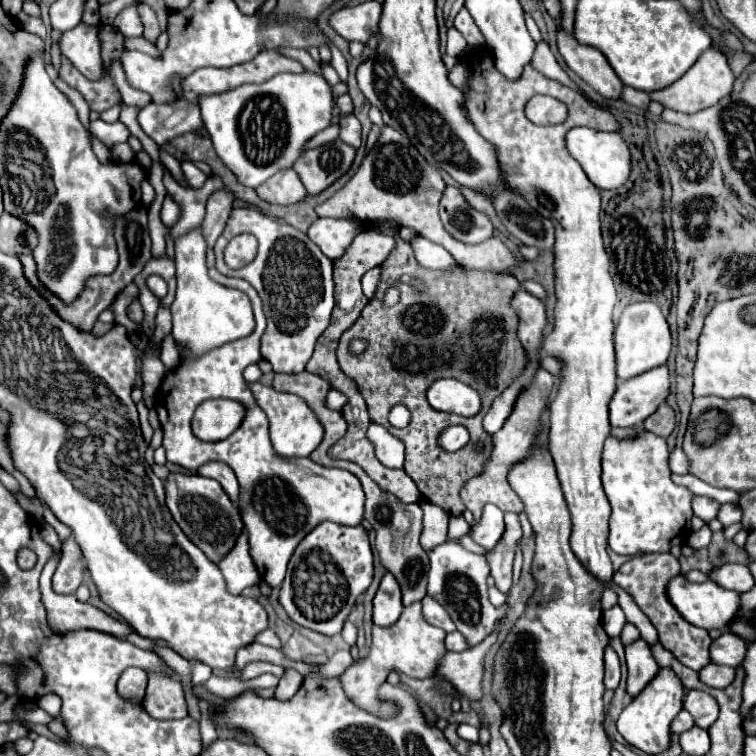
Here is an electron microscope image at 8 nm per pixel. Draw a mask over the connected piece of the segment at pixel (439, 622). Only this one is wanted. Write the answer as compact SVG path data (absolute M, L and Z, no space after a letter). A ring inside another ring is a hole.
M426 596L426 598L422 600L422 606L424 606L424 620L426 620L428 624L438 626L438 628L442 628L444 632L454 632L454 630L456 630L456 626L454 626L454 622L450 620L448 612L446 612L436 600L432 600L430 596Z

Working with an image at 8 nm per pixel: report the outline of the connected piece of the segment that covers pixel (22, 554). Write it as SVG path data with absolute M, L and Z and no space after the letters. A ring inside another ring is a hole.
M22 548L18 552L18 566L22 570L30 570L30 568L34 568L34 564L36 564L36 554L32 550L28 550L28 548Z

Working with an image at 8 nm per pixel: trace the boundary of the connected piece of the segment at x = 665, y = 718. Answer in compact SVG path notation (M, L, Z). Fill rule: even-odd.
M660 668L654 680L650 680L644 690L622 710L618 718L618 732L630 746L646 754L658 754L666 750L670 740L670 722L682 710L682 696L684 688L678 676L670 668Z

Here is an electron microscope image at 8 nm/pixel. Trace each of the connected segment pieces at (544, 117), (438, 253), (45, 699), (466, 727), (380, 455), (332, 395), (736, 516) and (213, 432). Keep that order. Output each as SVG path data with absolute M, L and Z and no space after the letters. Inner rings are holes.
M532 96L524 108L524 114L532 124L538 126L560 124L566 118L566 106L550 96Z
M418 236L416 242L412 242L412 248L414 248L416 260L430 270L450 270L454 266L454 258L442 246L422 236Z
M46 694L38 700L38 706L42 710L46 710L50 716L58 716L60 714L60 698L56 694Z
M460 724L458 726L458 736L468 740L468 742L478 742L478 728L470 724Z
M370 424L370 430L372 430L372 444L376 448L376 458L388 468L402 468L404 444L378 424Z
M330 390L326 396L326 406L332 410L341 410L346 404L346 398L338 390Z
M722 504L722 506L720 506L718 520L722 522L722 526L724 526L724 528L728 528L730 524L736 524L736 522L740 522L740 518L742 518L740 506L734 506L734 504Z
M206 400L192 418L192 431L200 440L218 442L228 438L244 420L246 408L236 400Z

